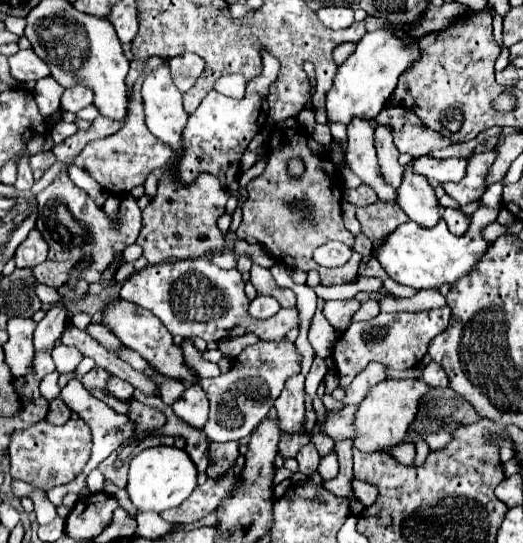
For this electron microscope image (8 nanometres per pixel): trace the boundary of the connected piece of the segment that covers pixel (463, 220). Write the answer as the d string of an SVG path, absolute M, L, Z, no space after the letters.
M446 207L446 211L444 211L444 217L442 217L442 219L448 223L450 231L452 231L452 233L456 233L456 235L462 235L462 233L468 229L468 223L470 223L470 219L468 219L468 217L464 217L460 211L450 209L450 207Z

